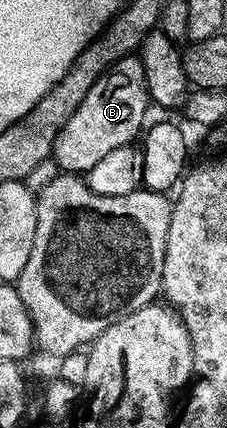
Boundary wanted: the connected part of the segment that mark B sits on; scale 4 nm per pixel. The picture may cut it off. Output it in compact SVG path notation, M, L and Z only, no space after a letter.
M123 61L115 62L98 80L94 80L94 86L86 92L78 108L74 108L70 120L66 120L66 124L58 132L51 161L57 162L61 171L83 175L92 170L98 160L129 145L133 141L132 137L141 133L145 125L144 113L150 107L147 84L141 76L120 78L124 74L124 65Z

